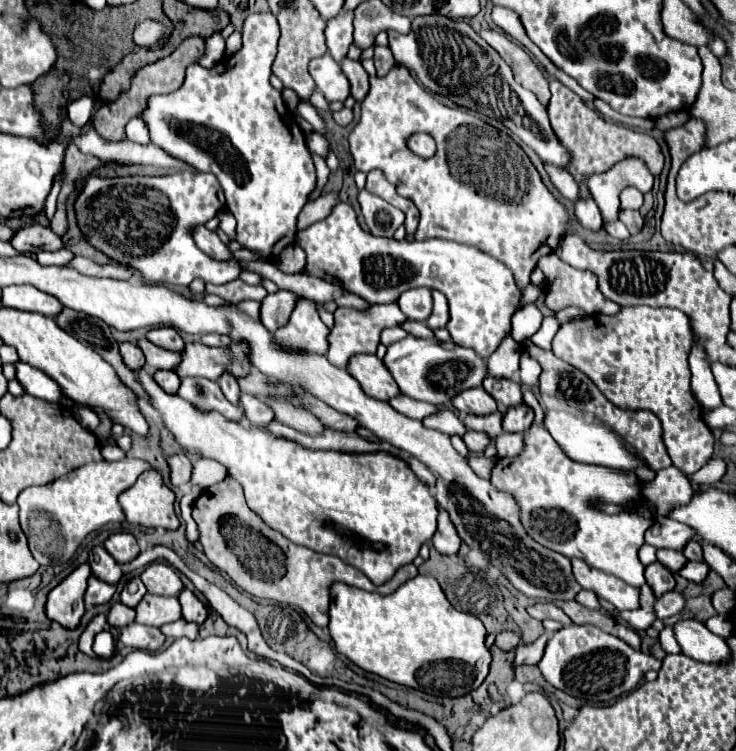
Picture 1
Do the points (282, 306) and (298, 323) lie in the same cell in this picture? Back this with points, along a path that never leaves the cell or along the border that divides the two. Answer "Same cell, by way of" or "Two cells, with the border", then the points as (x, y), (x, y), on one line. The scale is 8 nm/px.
Two cells, with the border (274, 333), (289, 322), (293, 308), (295, 308), (295, 304), (297, 304), (297, 300), (300, 297)

